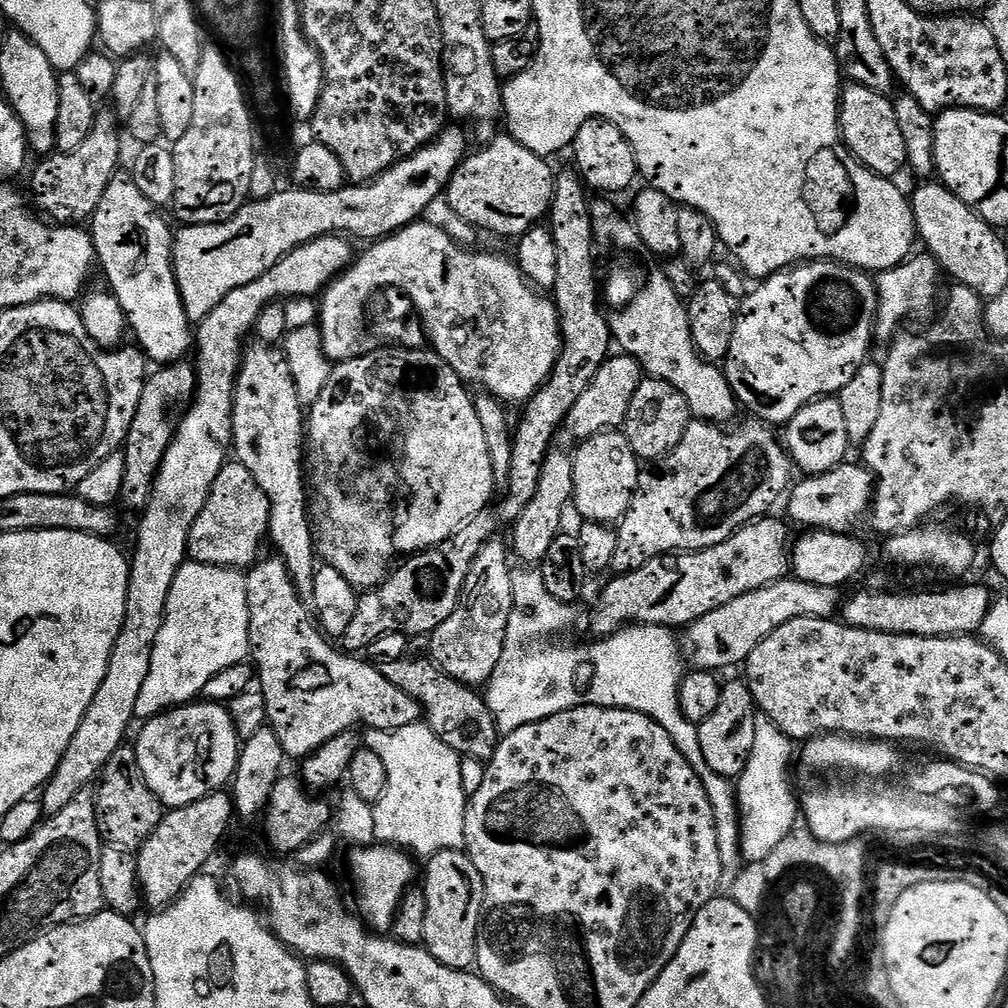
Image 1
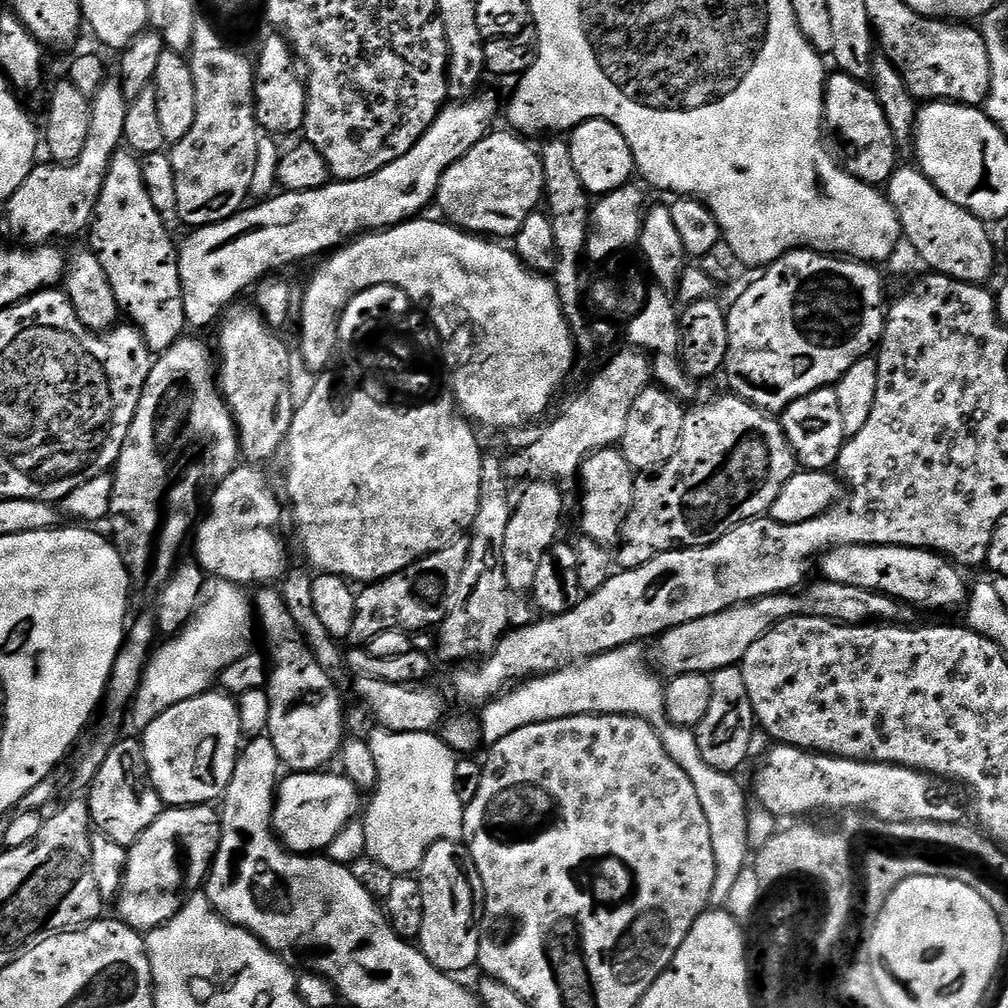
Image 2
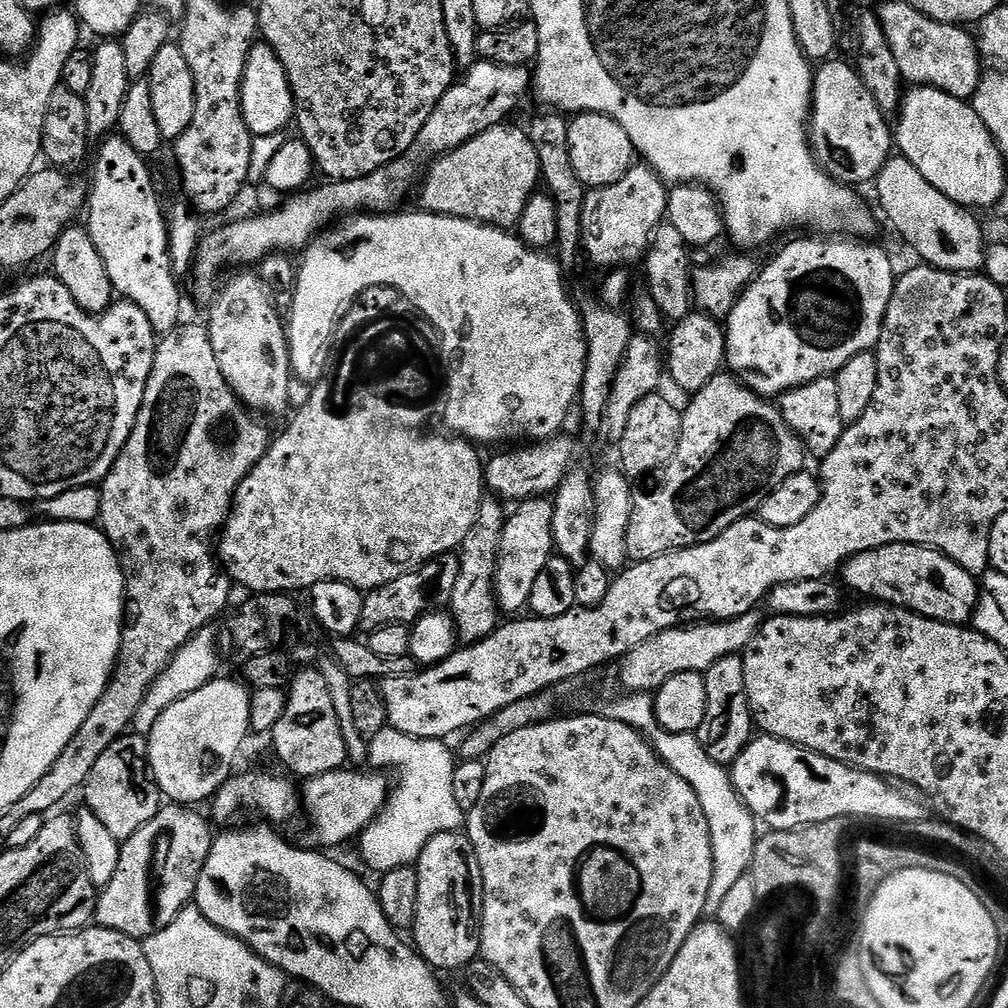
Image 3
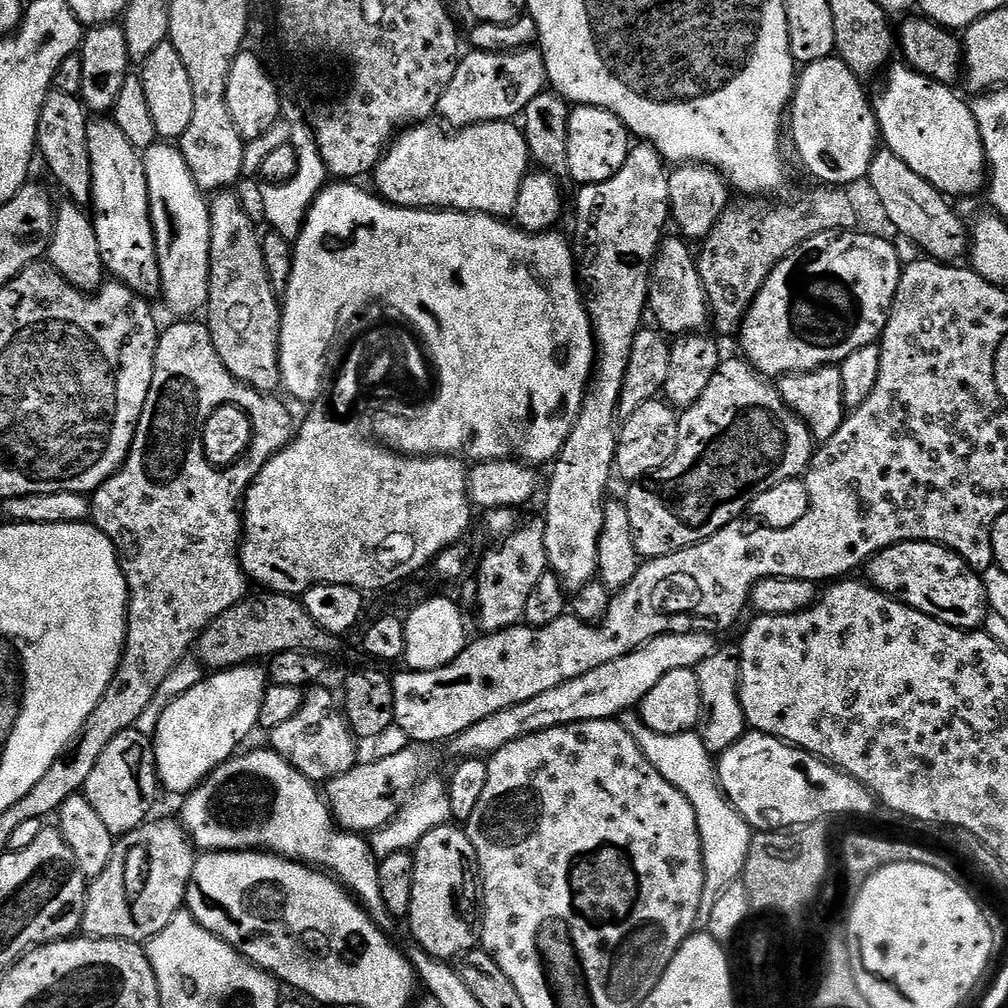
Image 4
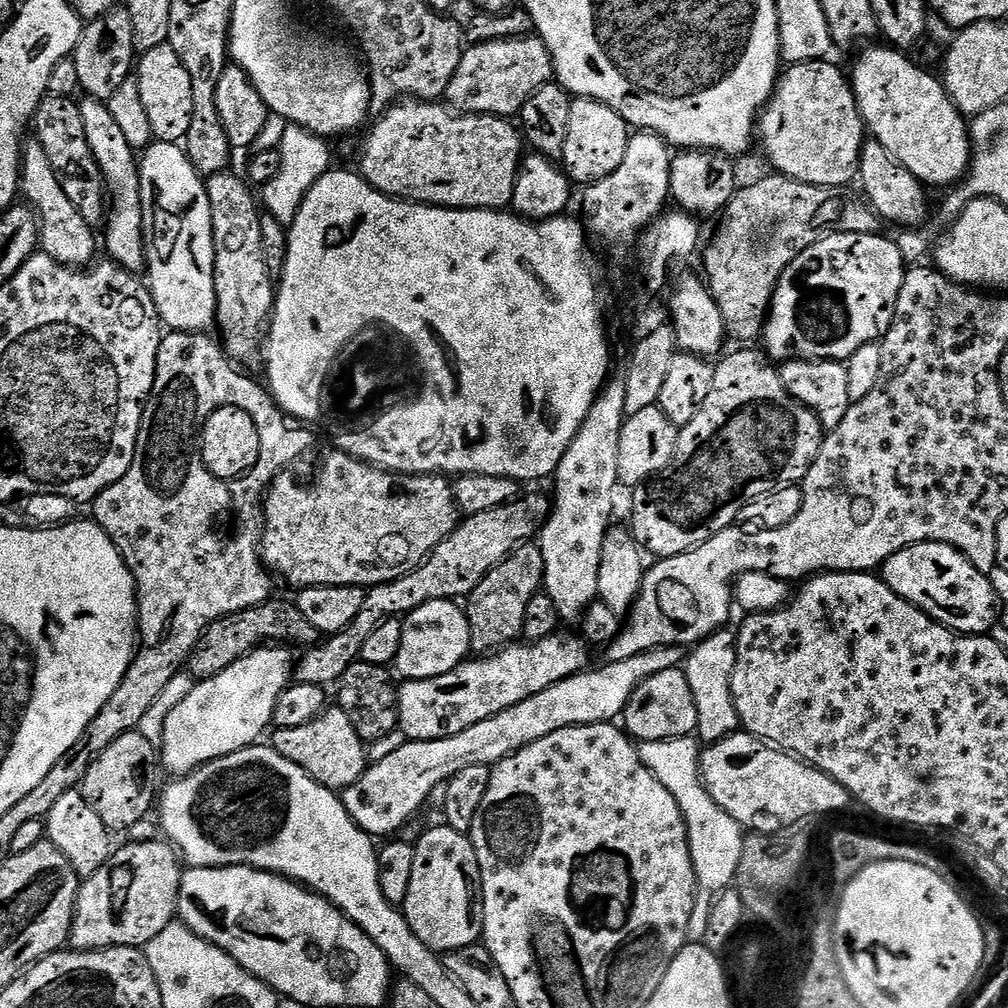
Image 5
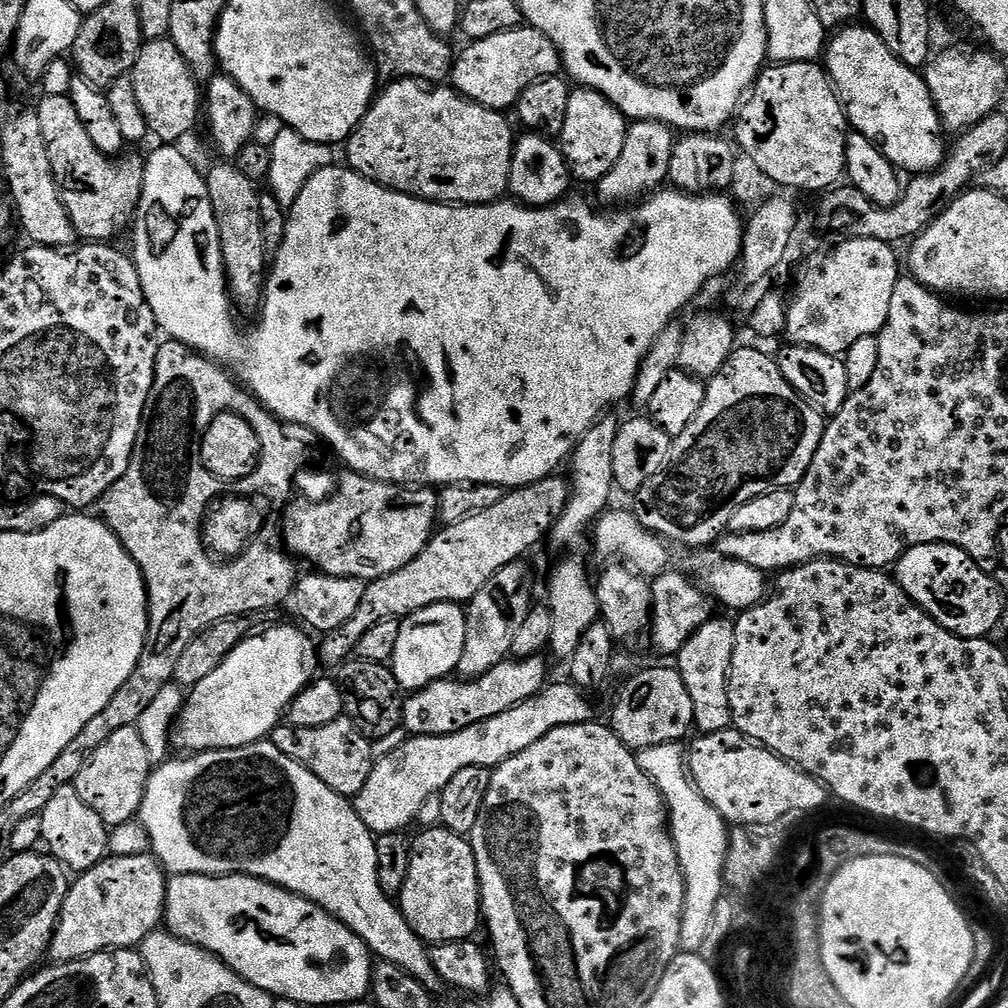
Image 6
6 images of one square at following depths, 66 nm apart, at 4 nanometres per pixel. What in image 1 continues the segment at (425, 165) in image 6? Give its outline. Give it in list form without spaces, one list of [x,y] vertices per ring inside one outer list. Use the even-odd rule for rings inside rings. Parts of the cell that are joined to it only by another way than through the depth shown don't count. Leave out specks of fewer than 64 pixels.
[[[507,134],[497,135],[495,140],[487,141],[481,148],[484,149],[476,153],[473,151],[456,169],[446,189],[447,200],[457,211],[458,216],[472,224],[477,230],[485,228],[496,236],[522,237],[531,228],[537,227],[552,208],[556,181],[554,168],[548,165],[551,163],[545,157],[526,150],[526,146],[522,146],[514,137]]]

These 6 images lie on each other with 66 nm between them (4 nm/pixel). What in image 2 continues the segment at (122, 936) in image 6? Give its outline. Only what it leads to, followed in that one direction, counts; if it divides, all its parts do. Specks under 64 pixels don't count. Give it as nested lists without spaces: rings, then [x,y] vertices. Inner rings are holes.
[[[193,804],[186,808],[165,810],[160,817],[134,842],[128,849],[128,865],[124,871],[124,886],[114,901],[115,915],[123,924],[128,924],[135,932],[147,934],[160,928],[170,918],[180,912],[184,901],[189,895],[197,891],[196,888],[208,879],[208,872],[212,869],[212,859],[220,845],[220,812],[212,804]]]

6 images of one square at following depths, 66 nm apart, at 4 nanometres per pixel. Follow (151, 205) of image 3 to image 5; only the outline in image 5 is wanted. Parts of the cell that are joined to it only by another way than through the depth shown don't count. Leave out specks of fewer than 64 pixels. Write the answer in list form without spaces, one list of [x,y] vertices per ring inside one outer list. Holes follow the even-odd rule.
[[[84,96],[79,101],[82,114],[82,130],[86,133],[86,146],[94,154],[100,173],[104,176],[106,196],[110,201],[110,211],[106,216],[106,227],[102,232],[102,248],[107,259],[120,265],[128,272],[143,273],[146,268],[144,254],[144,219],[142,218],[142,198],[140,197],[140,160],[137,149],[126,142],[123,131],[116,119],[110,115],[110,106],[93,96]]]

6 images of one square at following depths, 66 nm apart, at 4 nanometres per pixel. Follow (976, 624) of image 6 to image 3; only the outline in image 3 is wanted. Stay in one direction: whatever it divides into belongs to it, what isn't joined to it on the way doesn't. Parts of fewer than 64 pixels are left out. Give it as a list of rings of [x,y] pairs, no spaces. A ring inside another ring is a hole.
[[[887,544],[866,550],[844,563],[842,584],[881,604],[908,608],[943,624],[967,625],[982,595],[977,577],[936,548],[922,544]]]

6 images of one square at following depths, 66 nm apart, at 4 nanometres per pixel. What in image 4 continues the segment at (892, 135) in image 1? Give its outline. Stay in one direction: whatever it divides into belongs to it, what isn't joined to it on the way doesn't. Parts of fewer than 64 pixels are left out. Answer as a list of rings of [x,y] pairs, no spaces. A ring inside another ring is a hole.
[[[833,54],[822,62],[810,62],[799,69],[796,91],[792,93],[790,111],[786,116],[786,132],[792,135],[792,148],[800,164],[813,176],[813,181],[824,186],[849,186],[867,177],[872,159],[882,144],[880,127],[876,121],[873,101],[868,100],[865,81],[858,79],[854,70],[846,66],[840,57]]]

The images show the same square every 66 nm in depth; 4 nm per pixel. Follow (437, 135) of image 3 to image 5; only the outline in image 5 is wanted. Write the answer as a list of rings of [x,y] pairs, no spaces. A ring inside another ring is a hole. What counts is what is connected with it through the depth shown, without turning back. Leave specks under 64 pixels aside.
[[[535,34],[474,44],[465,47],[462,62],[458,62],[454,78],[450,78],[446,100],[460,114],[512,118],[522,110],[526,98],[553,76],[550,50]]]

